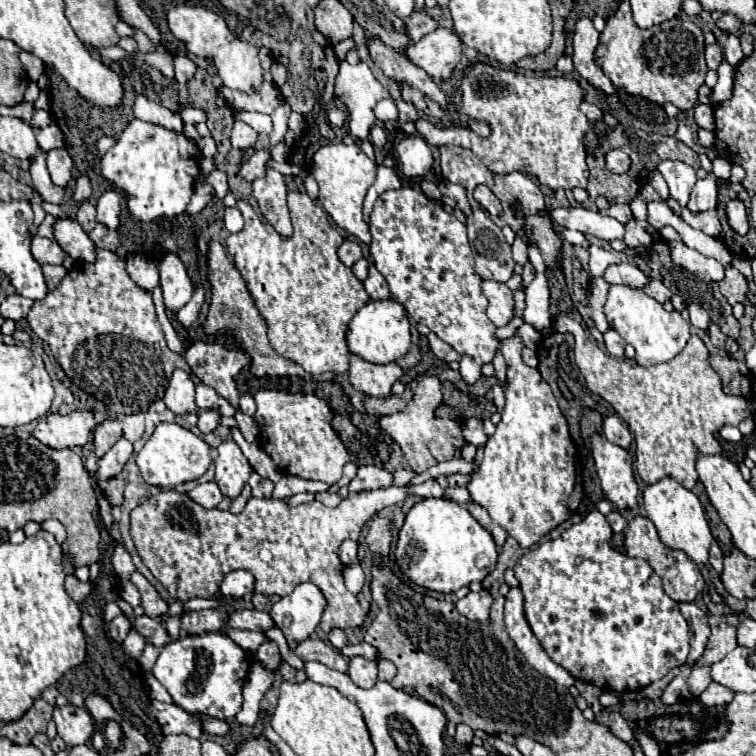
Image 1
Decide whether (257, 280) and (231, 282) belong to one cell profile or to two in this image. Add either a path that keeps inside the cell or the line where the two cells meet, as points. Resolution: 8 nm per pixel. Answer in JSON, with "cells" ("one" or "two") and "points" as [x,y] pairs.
{"cells":"two","points":[[225,245],[228,256],[232,258],[237,269],[245,278],[247,287],[251,295],[253,295],[253,299],[255,299],[263,319],[265,319]]}

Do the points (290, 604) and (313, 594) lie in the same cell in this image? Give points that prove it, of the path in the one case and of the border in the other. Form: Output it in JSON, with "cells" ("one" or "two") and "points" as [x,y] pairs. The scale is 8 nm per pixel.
{"cells":"one","points":[[299,596]]}

